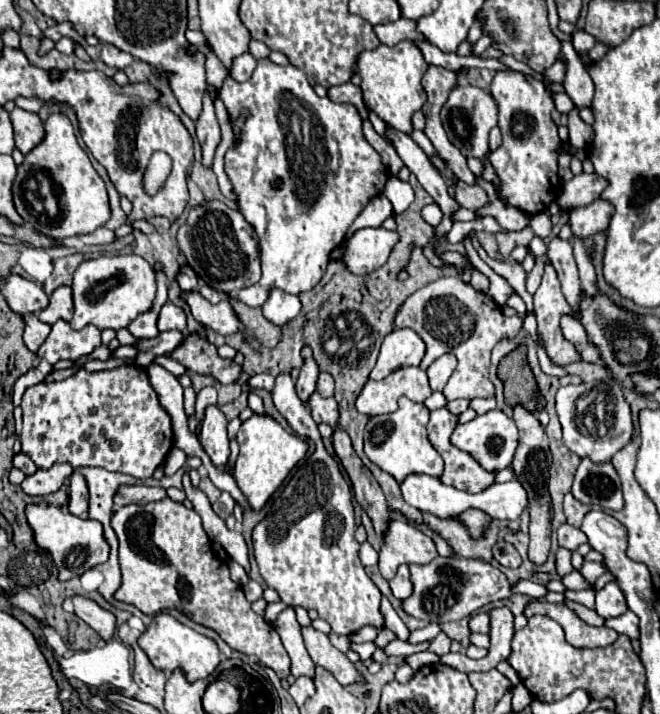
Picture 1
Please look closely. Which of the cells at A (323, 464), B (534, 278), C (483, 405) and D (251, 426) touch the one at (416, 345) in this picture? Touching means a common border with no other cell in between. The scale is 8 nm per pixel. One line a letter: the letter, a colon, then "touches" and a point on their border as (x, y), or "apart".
A: apart
B: apart
C: apart
D: apart

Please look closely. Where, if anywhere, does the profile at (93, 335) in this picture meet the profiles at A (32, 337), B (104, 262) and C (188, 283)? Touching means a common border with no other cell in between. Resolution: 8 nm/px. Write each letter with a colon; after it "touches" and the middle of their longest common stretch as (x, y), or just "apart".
A: touches (44, 339)
B: touches (84, 327)
C: apart

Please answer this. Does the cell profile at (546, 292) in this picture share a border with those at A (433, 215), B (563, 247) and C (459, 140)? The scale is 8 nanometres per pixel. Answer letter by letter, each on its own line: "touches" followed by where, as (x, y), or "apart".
A: apart
B: touches (560, 285)
C: apart

